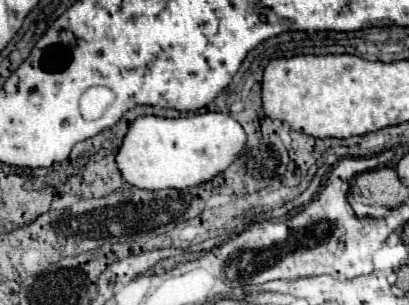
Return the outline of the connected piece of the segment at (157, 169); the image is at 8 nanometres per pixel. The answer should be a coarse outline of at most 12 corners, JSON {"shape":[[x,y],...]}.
{"shape":[[225,113],[143,115],[117,153],[137,189],[189,189],[245,139]]}

